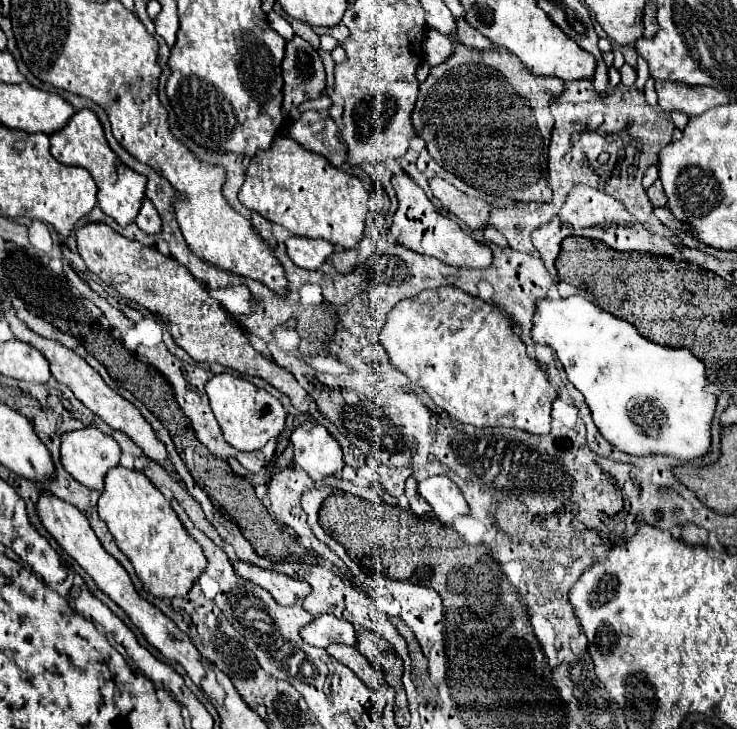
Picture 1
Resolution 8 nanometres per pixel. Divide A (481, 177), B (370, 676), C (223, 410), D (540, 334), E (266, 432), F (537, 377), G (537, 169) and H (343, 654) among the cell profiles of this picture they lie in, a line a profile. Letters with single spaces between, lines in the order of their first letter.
A G
B H
C E
D
F

